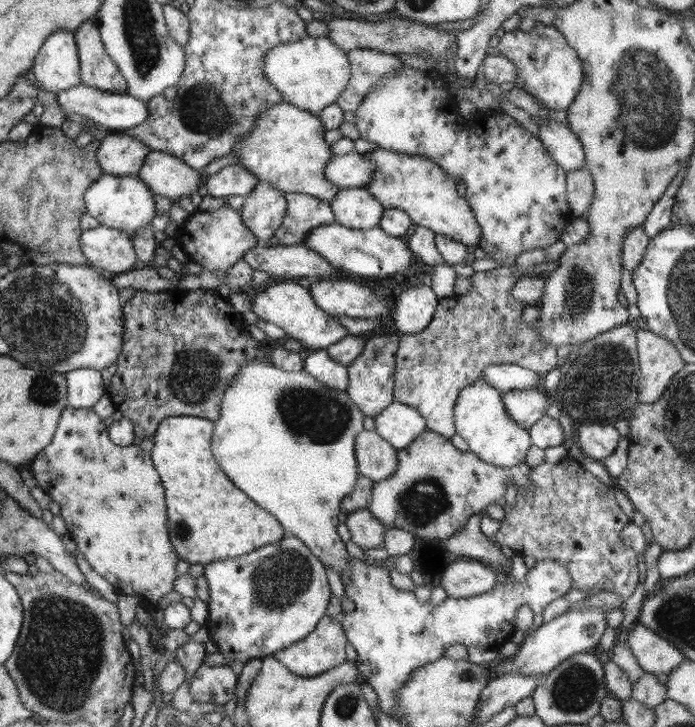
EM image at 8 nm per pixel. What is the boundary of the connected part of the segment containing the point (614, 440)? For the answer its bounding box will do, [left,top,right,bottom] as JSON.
[576,424,620,462]

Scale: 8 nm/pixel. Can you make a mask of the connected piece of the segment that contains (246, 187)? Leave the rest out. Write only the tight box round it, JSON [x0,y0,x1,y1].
[206,163,258,199]

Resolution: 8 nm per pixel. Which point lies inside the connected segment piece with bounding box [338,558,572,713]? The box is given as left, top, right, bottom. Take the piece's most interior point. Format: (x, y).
(393, 633)

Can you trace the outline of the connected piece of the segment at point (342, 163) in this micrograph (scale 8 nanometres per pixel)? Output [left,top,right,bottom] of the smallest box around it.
[326,151,374,189]

